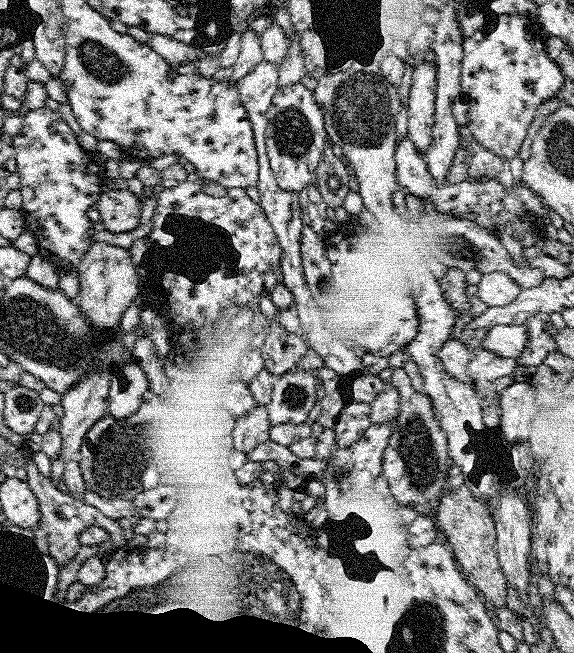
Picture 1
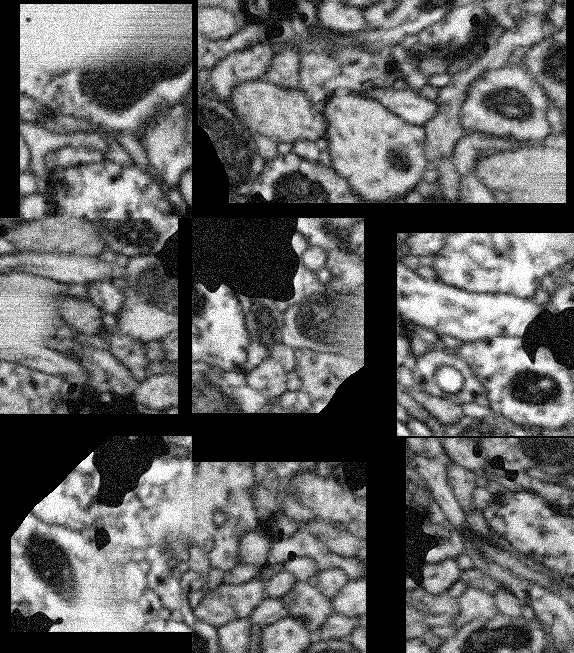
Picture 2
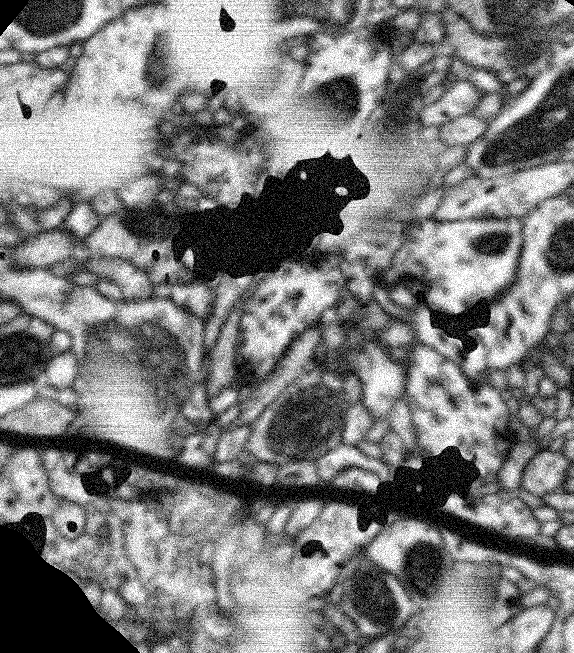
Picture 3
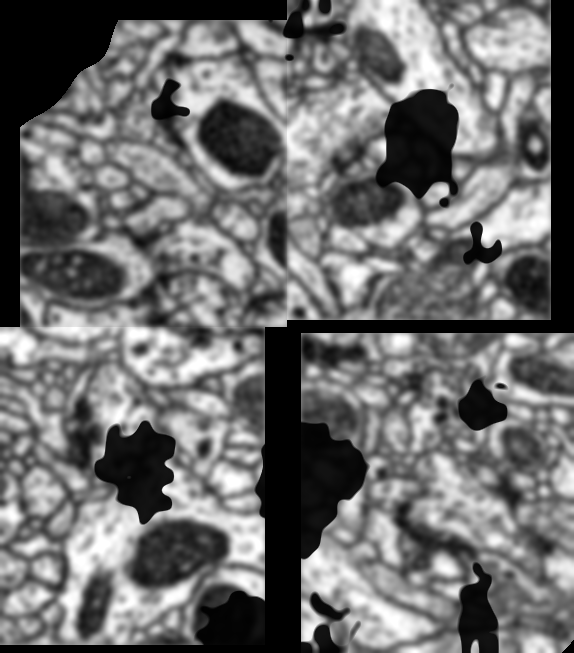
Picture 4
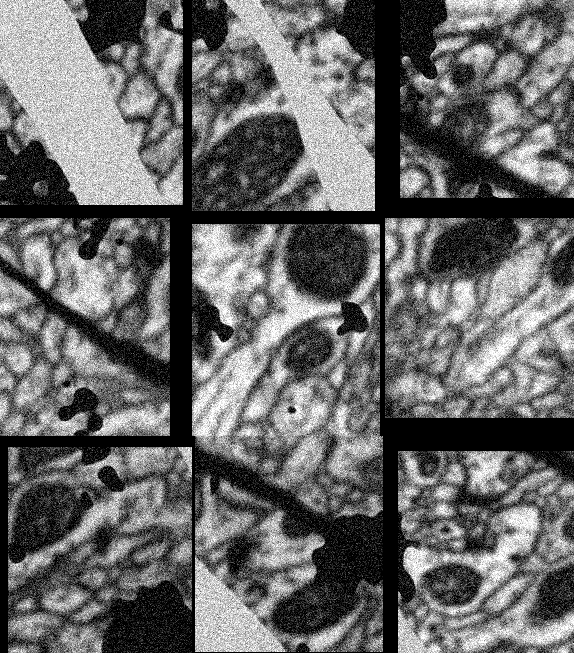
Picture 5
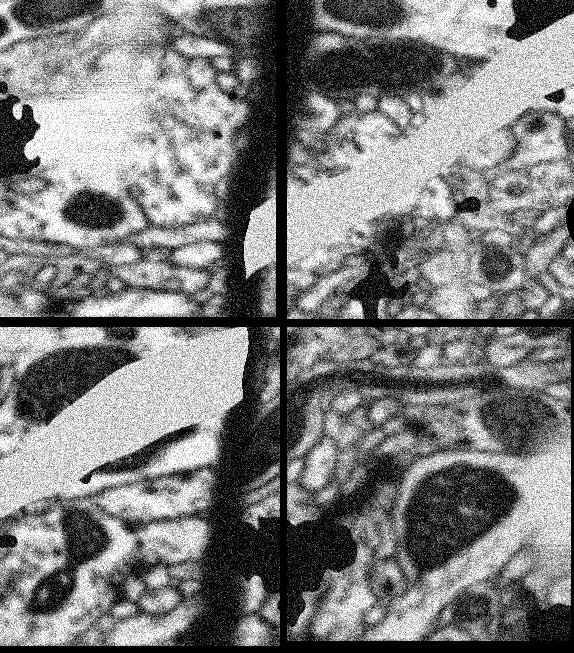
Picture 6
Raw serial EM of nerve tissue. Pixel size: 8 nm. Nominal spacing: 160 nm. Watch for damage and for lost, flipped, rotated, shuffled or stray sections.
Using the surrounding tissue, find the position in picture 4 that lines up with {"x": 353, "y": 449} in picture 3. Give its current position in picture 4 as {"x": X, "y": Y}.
{"x": 232, "y": 438}

